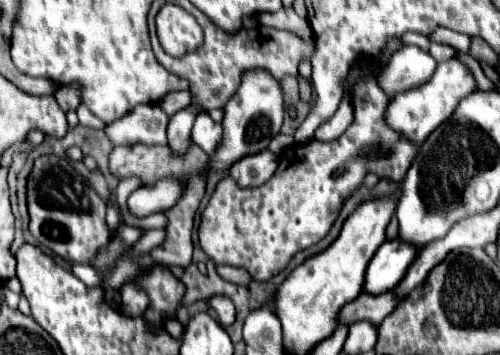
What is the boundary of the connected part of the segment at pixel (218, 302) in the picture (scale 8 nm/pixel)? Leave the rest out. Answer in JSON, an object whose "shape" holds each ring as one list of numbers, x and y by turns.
{"shape":[[216,295,216,297,210,297,208,303,216,309,218,321,222,323,222,327,228,327,228,325,234,323,234,319,236,319,236,309,234,309,234,303,232,303,228,297]]}

